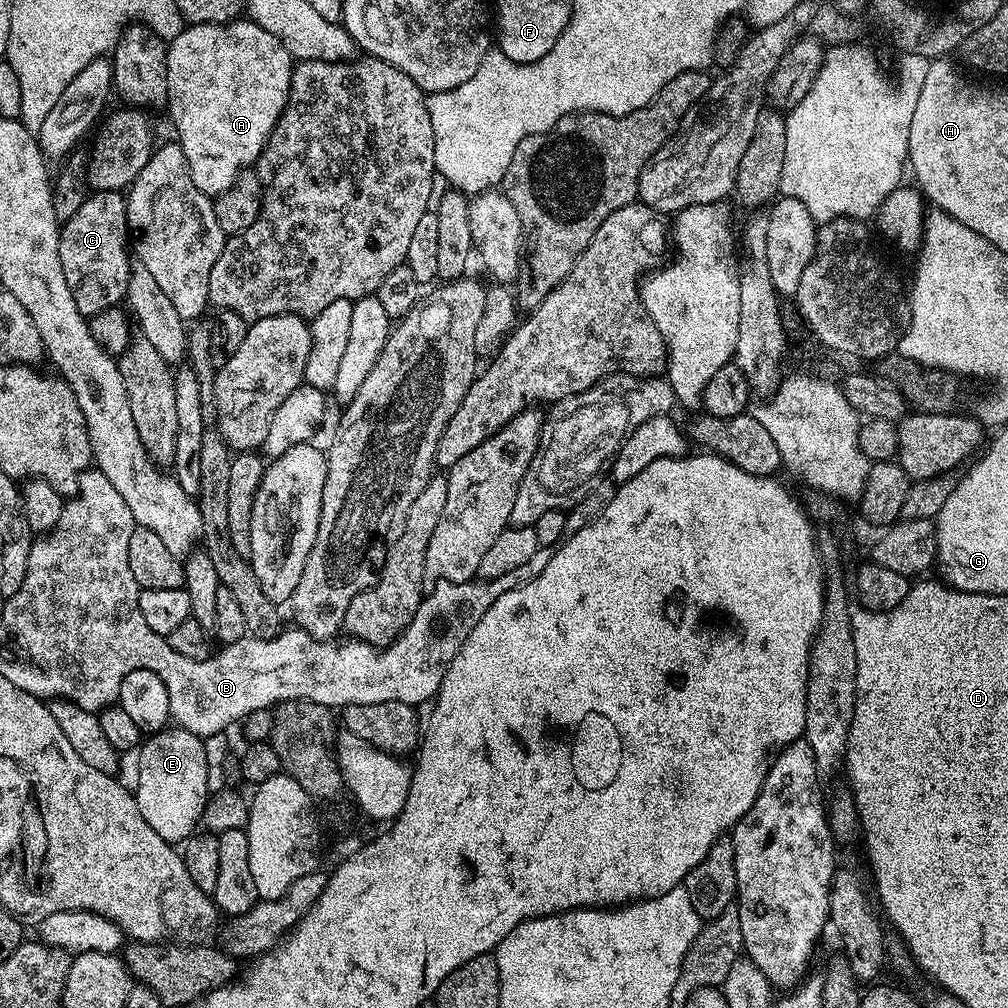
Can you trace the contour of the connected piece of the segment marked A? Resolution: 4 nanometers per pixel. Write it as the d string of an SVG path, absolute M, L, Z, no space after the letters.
M232 18L227 22L208 24L189 23L172 37L167 50L166 112L172 115L172 124L176 127L175 139L182 154L186 154L192 181L207 196L215 198L232 185L237 173L245 166L255 165L260 157L268 135L274 130L288 102L294 57L283 42L274 38L274 34L262 30L262 26L247 18Z

